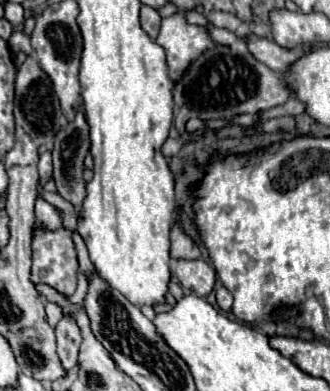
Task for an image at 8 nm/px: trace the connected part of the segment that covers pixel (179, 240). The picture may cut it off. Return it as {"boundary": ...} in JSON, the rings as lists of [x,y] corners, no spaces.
{"boundary":[[[175,222],[171,226],[171,258],[173,260],[197,260],[201,256],[199,248],[185,236],[181,226]]]}

